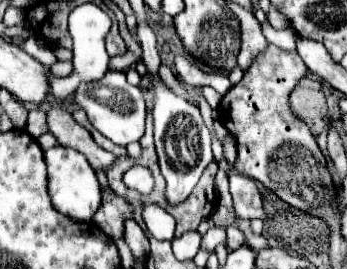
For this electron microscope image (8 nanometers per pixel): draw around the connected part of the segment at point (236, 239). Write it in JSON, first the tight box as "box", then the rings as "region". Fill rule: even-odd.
{"box":[226,225,246,251],"region":[[[230,225],[230,227],[226,229],[226,233],[228,233],[228,247],[230,247],[232,251],[244,245],[244,241],[246,241],[246,239],[244,239],[244,233],[242,233],[238,227]]]}

